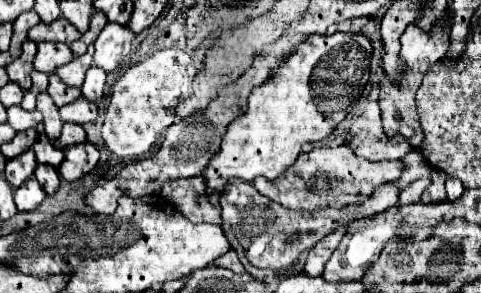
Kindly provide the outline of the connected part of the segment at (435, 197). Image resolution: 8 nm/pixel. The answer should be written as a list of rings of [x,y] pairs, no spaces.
[[[433,170],[433,184],[425,190],[421,204],[435,204],[435,202],[443,202],[445,200],[445,178],[447,174],[443,174],[441,170]]]

